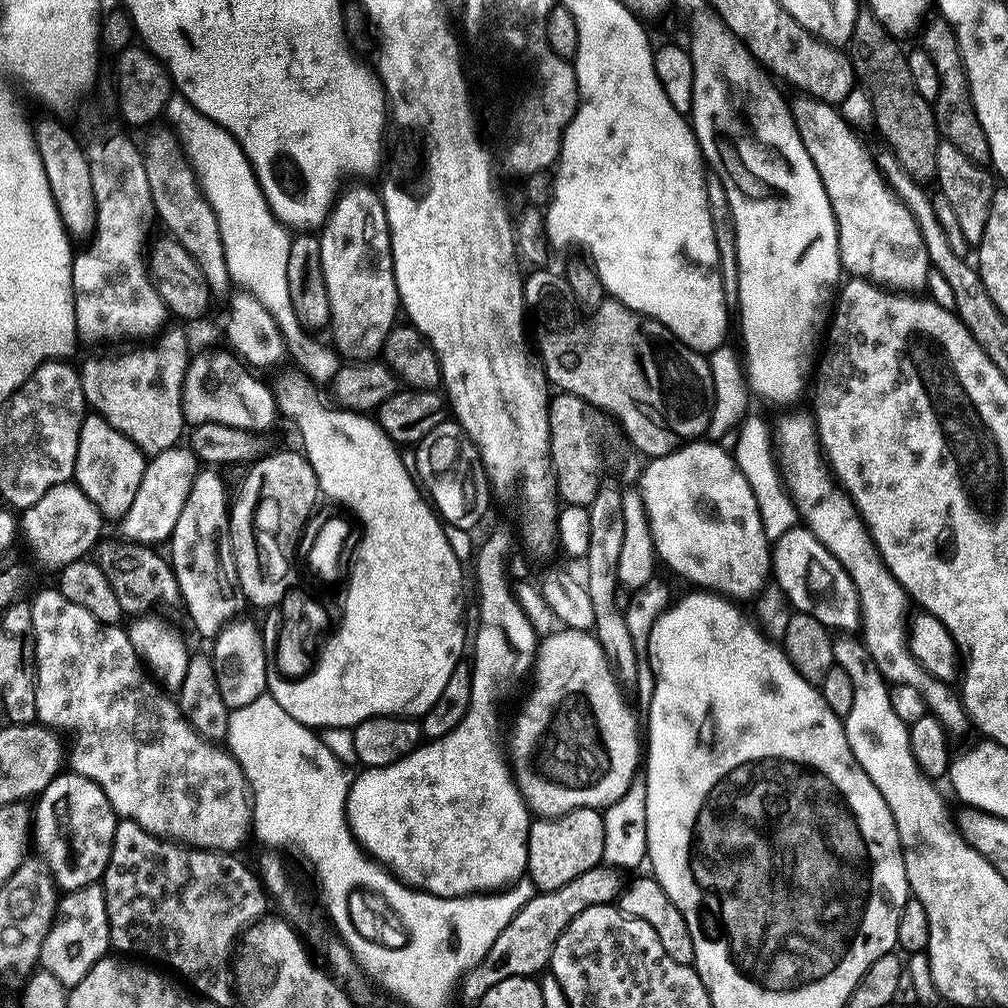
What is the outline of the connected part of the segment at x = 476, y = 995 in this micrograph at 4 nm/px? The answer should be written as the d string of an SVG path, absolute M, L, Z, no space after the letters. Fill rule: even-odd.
M597 866L586 870L586 874L578 874L574 882L558 886L558 890L537 891L530 898L530 902L526 902L526 906L522 906L518 914L514 914L506 930L502 930L502 934L494 938L494 946L490 946L486 958L482 958L480 964L475 964L469 972L464 973L458 984L458 992L469 1002L475 1002L482 998L482 994L486 994L486 990L490 990L490 986L498 986L498 982L506 978L535 977L536 972L542 971L543 968L545 971L552 963L552 951L562 930L570 926L573 918L590 906L612 904L619 897L622 891L622 879L620 880L619 876L619 873Z

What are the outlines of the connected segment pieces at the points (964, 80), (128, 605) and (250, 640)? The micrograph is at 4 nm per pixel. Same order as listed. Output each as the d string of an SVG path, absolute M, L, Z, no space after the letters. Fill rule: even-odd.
M935 19L929 24L927 21L923 25L922 47L930 54L930 58L934 58L934 66L938 70L938 78L940 79L938 98L934 102L936 126L940 129L941 137L947 143L958 146L958 150L962 150L962 154L966 154L966 158L987 165L992 159L990 142L986 142L986 130L982 130L982 122L978 122L978 114L974 110L968 75L964 69L964 59L960 53L956 35L947 20Z
M127 542L120 544L101 543L98 548L98 563L102 574L110 582L114 594L118 594L118 602L122 610L129 617L136 616L139 612L148 612L161 604L168 608L171 604L181 603L180 587L176 576L172 572L172 565L167 559L159 556L157 549L152 546L131 545Z
M235 618L229 620L211 641L212 665L218 682L218 694L222 694L222 702L231 710L250 706L254 698L265 695L270 688L270 652L264 649L264 636L260 628L252 620Z

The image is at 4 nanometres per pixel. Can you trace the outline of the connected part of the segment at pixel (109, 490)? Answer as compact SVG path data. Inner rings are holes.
M97 414L85 415L78 434L74 483L84 491L86 498L90 498L90 502L94 502L101 516L113 522L123 520L138 494L138 486L142 486L145 463L144 453L130 442L130 438L126 438L126 434L114 430L106 418Z

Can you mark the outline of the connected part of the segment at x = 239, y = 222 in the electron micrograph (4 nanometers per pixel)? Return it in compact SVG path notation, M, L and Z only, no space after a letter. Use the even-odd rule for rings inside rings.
M173 99L171 110L171 125L183 144L205 198L217 215L227 275L260 300L266 310L280 308L280 316L288 314L290 286L286 282L286 258L290 254L292 236L289 229L272 215L272 207L256 181L252 163L229 132L206 118L206 114L198 111L188 100Z

